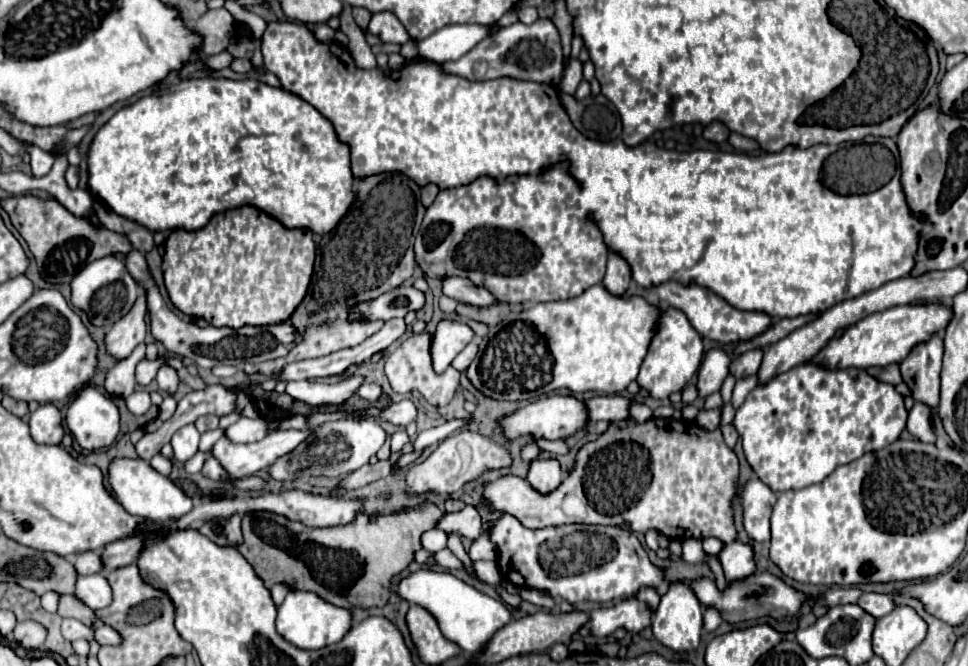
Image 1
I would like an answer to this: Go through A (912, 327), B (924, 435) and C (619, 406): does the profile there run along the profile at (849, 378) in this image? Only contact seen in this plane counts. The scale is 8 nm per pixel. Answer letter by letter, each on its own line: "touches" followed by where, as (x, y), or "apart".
A: touches (839, 367)
B: touches (906, 423)
C: apart

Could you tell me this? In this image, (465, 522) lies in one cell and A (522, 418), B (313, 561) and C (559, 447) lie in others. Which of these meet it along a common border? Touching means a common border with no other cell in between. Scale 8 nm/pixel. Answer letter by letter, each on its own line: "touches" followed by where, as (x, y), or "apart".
A: apart
B: touches (438, 519)
C: apart

